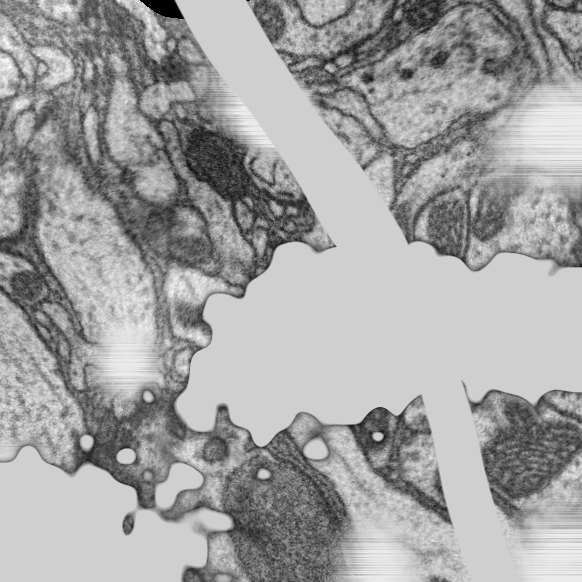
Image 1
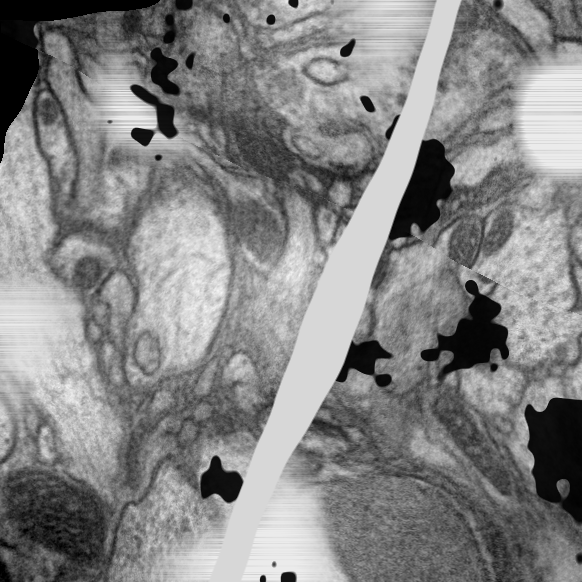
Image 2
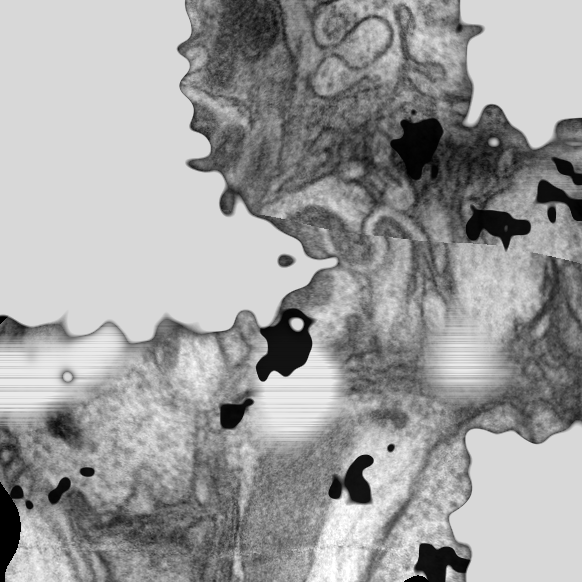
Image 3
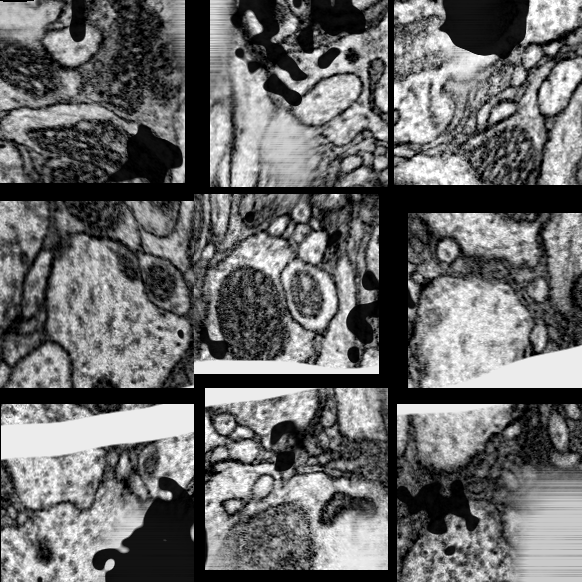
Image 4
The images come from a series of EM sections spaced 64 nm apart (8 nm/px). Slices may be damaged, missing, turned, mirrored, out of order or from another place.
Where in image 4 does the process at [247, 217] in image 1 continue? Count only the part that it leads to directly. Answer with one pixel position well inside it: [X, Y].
[313, 247]

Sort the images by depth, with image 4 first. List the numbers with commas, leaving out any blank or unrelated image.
4, 3, 2, 1

